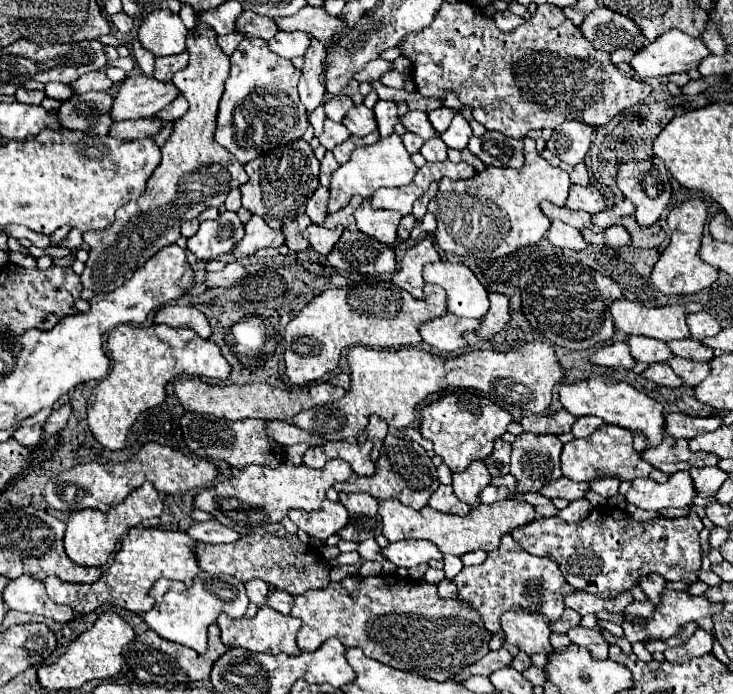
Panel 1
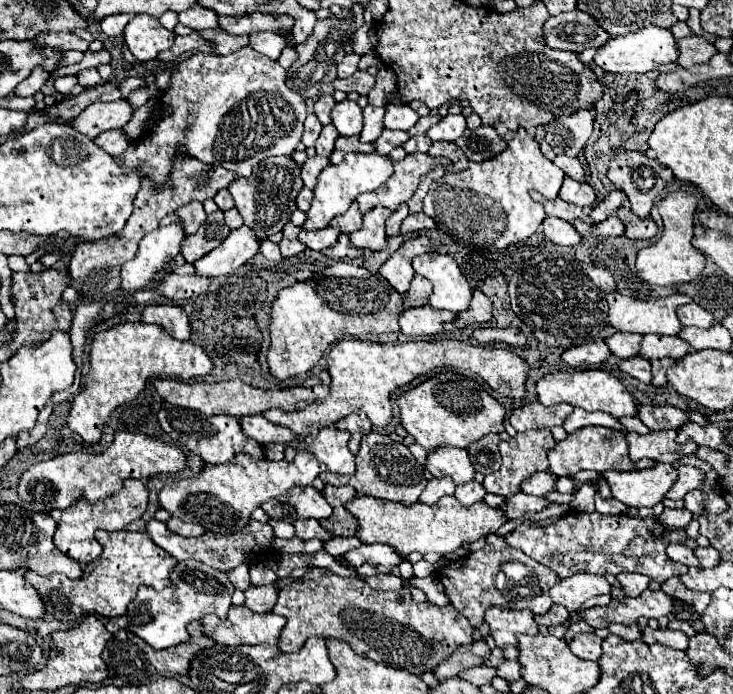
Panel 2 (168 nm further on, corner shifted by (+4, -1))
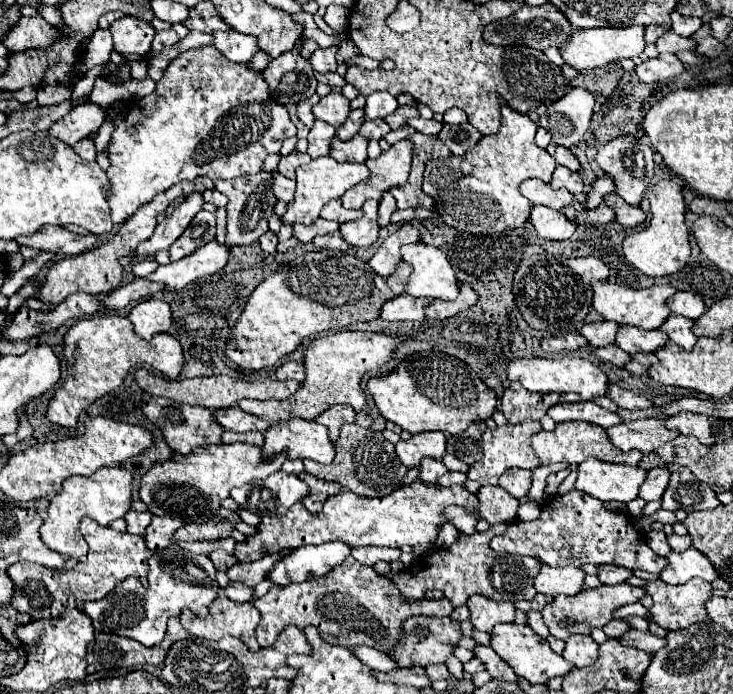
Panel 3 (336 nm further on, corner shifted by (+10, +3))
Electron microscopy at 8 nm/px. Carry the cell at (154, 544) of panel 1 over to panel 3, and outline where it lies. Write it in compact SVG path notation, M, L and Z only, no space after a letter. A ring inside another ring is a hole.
M84 518L80 522L80 530L90 546L90 552L72 570L50 570L32 562L18 562L8 566L8 574L16 586L12 606L18 612L28 612L36 620L58 618L66 610L70 596L74 596L76 608L82 610L84 602L106 598L106 594L110 594L124 578L136 576L140 582L144 582L148 576L148 558L152 552L148 550L142 536L116 532L110 526L100 526L90 518Z

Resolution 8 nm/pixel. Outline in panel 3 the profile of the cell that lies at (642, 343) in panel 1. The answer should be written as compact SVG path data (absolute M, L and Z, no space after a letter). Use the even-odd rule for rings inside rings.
M594 322L594 324L586 324L580 328L580 334L588 340L590 346L600 348L600 346L610 346L616 344L616 330L620 326L616 322Z

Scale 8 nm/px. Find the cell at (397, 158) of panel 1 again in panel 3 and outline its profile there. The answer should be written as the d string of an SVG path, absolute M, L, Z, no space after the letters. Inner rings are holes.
M330 156L316 158L306 166L300 166L296 170L296 198L288 204L286 214L282 216L284 224L312 224L320 216L320 210L326 202L332 198L340 198L346 190L356 186L356 182L364 182L368 178L368 166L366 162L336 162Z

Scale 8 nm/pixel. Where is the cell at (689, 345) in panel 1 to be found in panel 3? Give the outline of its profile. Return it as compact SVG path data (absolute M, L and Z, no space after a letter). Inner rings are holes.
M620 326L616 334L616 346L620 346L630 356L638 352L656 352L666 346L668 336L662 330L642 330L634 326Z

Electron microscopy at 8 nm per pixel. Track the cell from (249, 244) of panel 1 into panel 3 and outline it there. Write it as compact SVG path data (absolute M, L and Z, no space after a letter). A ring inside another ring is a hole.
M212 240L204 244L200 250L194 250L190 256L178 262L160 266L154 274L148 276L148 280L162 282L166 284L168 290L178 292L186 288L190 282L222 270L228 264L228 258L230 258L230 246L220 244L218 240Z

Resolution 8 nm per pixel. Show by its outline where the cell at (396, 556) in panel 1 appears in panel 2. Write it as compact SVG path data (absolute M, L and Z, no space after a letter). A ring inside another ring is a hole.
M362 544L342 554L342 558L352 568L360 568L366 562L374 566L398 566L402 562L402 556L394 554L394 550L390 550L386 544Z

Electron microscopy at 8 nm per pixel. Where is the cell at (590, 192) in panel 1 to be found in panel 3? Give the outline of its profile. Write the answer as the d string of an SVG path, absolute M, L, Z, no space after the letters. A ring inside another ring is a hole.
M556 166L554 176L552 176L552 180L550 180L550 186L552 186L552 188L566 188L566 190L572 192L572 194L580 194L582 188L584 188L580 174L568 170L566 166Z

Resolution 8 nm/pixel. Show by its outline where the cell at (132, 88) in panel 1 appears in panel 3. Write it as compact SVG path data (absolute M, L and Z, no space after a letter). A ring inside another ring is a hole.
M84 102L78 104L72 112L62 116L50 126L50 134L60 138L62 142L74 146L78 140L98 132L98 128L104 124L106 112L100 104L96 102Z

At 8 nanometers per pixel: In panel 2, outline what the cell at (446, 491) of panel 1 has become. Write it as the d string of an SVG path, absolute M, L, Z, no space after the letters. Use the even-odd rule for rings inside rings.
M442 476L442 478L432 478L426 486L426 490L420 494L420 500L426 502L426 504L434 504L436 500L440 500L442 496L446 494L454 494L454 480L448 478L448 476Z

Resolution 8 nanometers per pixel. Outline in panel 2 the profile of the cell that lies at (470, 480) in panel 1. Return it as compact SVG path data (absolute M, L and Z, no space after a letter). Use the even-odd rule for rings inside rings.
M440 446L428 452L424 468L430 470L432 476L450 476L456 484L464 484L474 480L474 466L466 456L466 450L454 446Z

